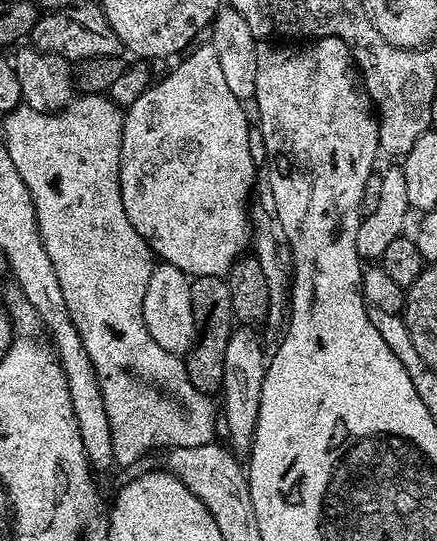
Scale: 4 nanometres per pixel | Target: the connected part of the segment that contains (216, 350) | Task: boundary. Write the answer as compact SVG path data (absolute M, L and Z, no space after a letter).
M195 277L190 283L192 292L192 316L196 337L194 345L185 355L188 380L204 395L214 396L221 391L224 376L224 350L228 348L230 331L235 329L236 319L232 308L230 283L225 277Z

